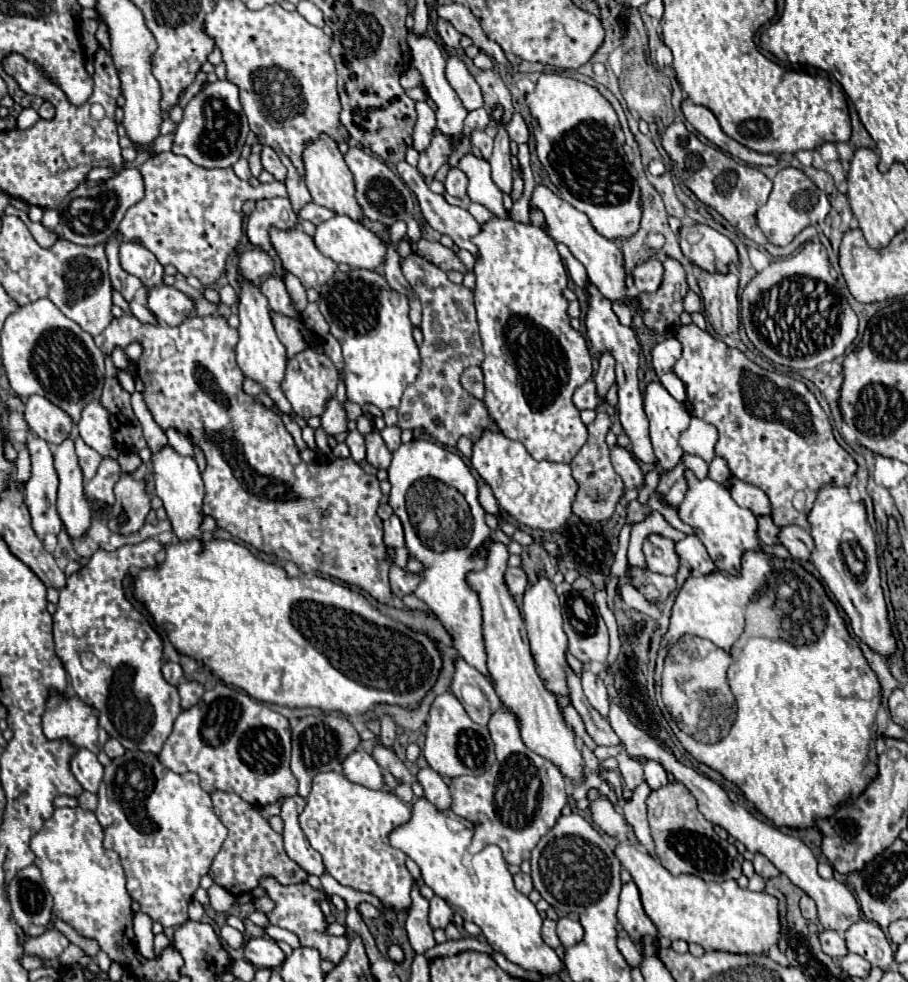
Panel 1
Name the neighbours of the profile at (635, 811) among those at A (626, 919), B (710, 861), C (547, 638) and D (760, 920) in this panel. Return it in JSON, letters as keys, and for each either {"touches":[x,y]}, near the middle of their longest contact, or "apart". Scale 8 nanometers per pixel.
{"A":"apart","B":{"touches":[648,825]},"C":"apart","D":{"touches":[635,837]}}

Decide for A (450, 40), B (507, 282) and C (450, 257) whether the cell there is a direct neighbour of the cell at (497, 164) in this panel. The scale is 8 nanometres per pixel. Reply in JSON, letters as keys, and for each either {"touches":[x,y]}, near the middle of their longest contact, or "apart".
{"A":"apart","B":"apart","C":"apart"}

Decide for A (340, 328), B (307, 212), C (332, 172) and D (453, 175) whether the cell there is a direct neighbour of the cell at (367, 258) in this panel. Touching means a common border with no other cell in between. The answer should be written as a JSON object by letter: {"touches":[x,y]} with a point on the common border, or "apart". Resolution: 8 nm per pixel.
{"A":{"touches":[363,268]},"B":{"touches":[327,219]},"C":{"touches":[348,216]},"D":"apart"}

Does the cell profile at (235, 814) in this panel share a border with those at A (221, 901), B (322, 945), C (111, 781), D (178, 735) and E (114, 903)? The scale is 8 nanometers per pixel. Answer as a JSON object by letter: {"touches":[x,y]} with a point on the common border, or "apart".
{"A":{"touches":[225,889]},"B":{"touches":[278,880]},"C":{"touches":[225,828]},"D":{"touches":[237,796]},"E":"apart"}

